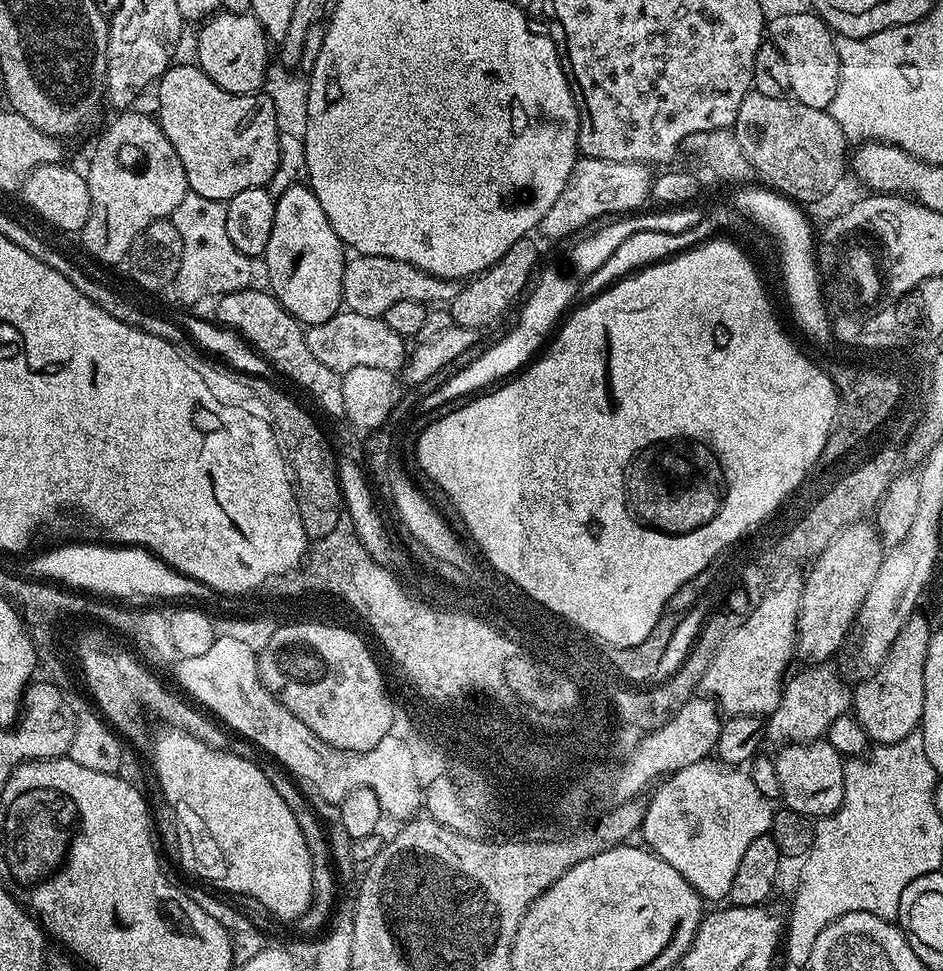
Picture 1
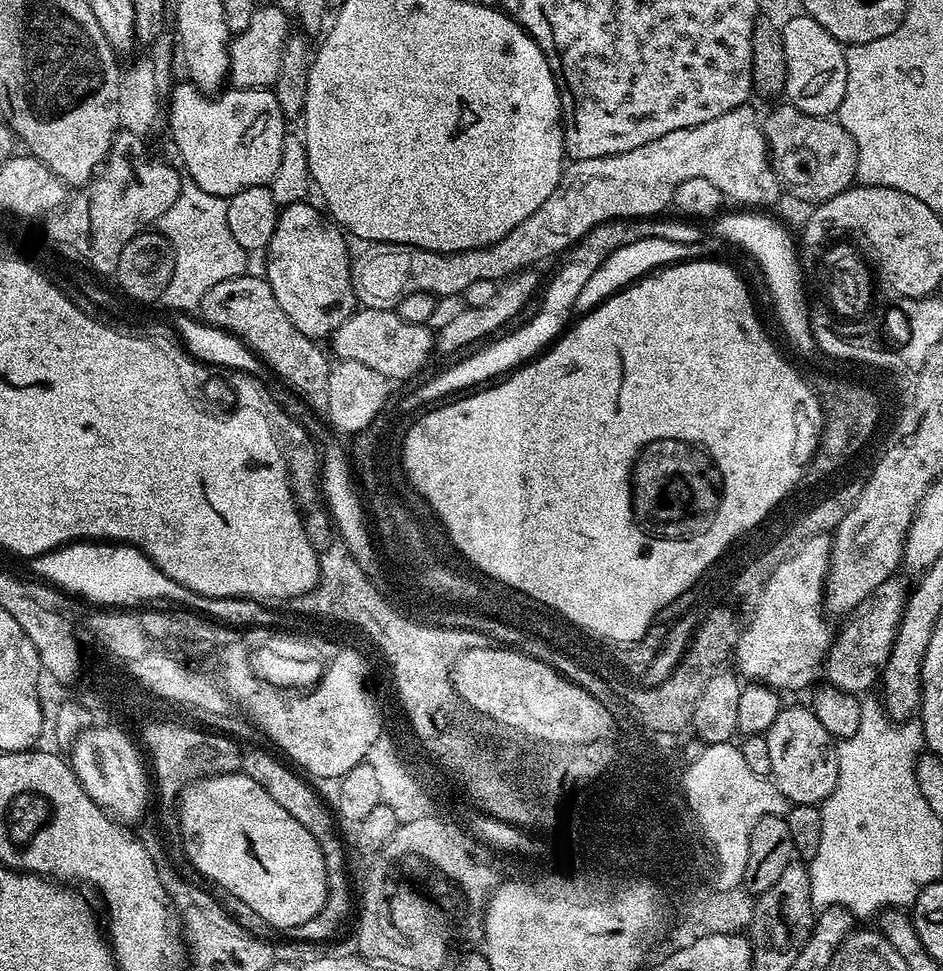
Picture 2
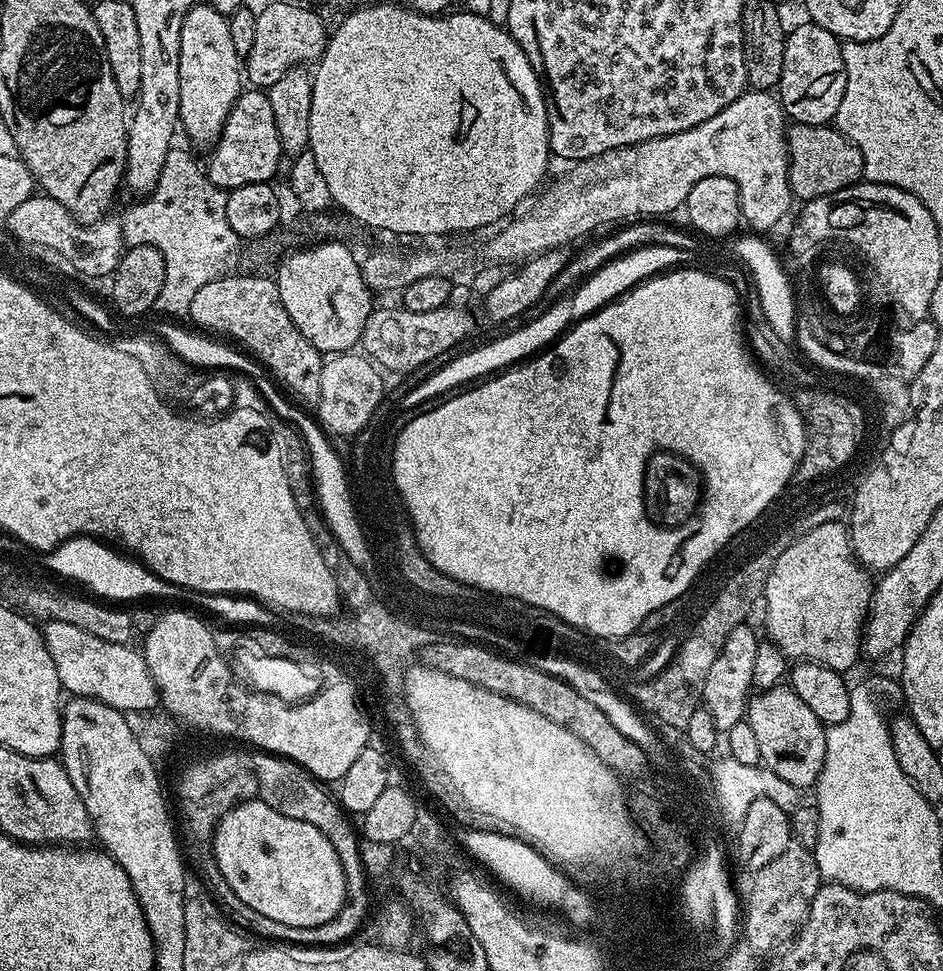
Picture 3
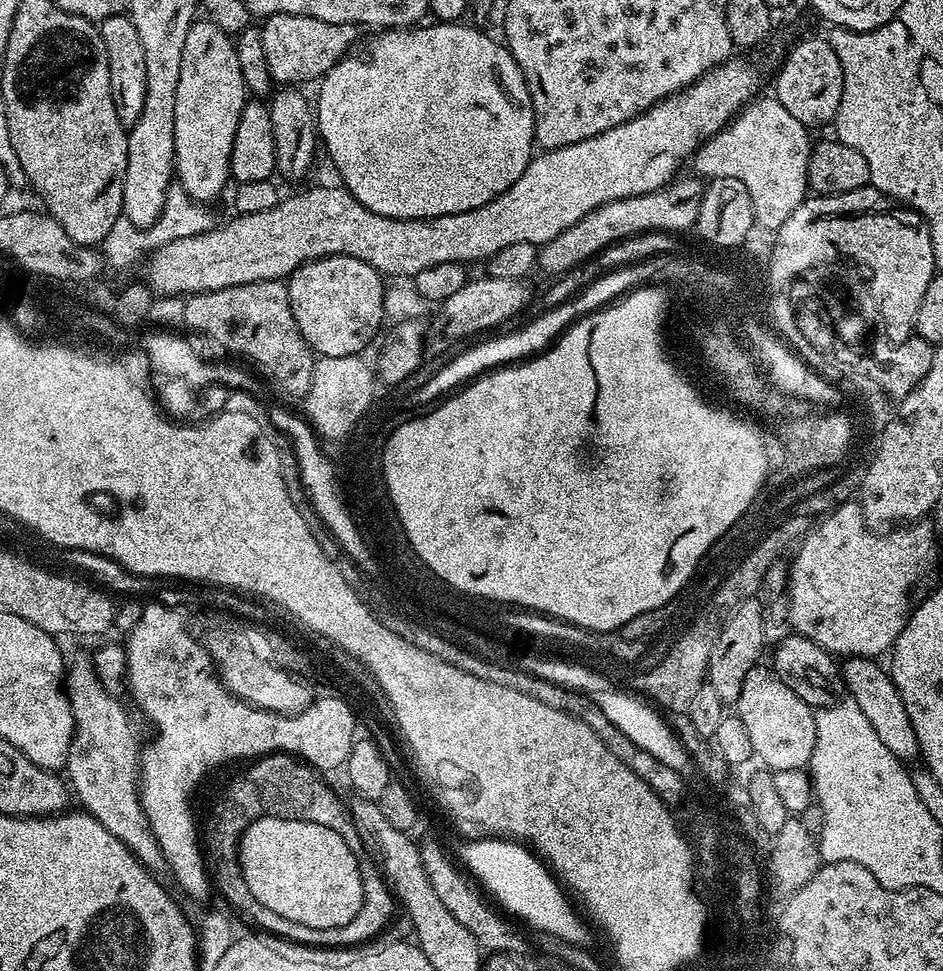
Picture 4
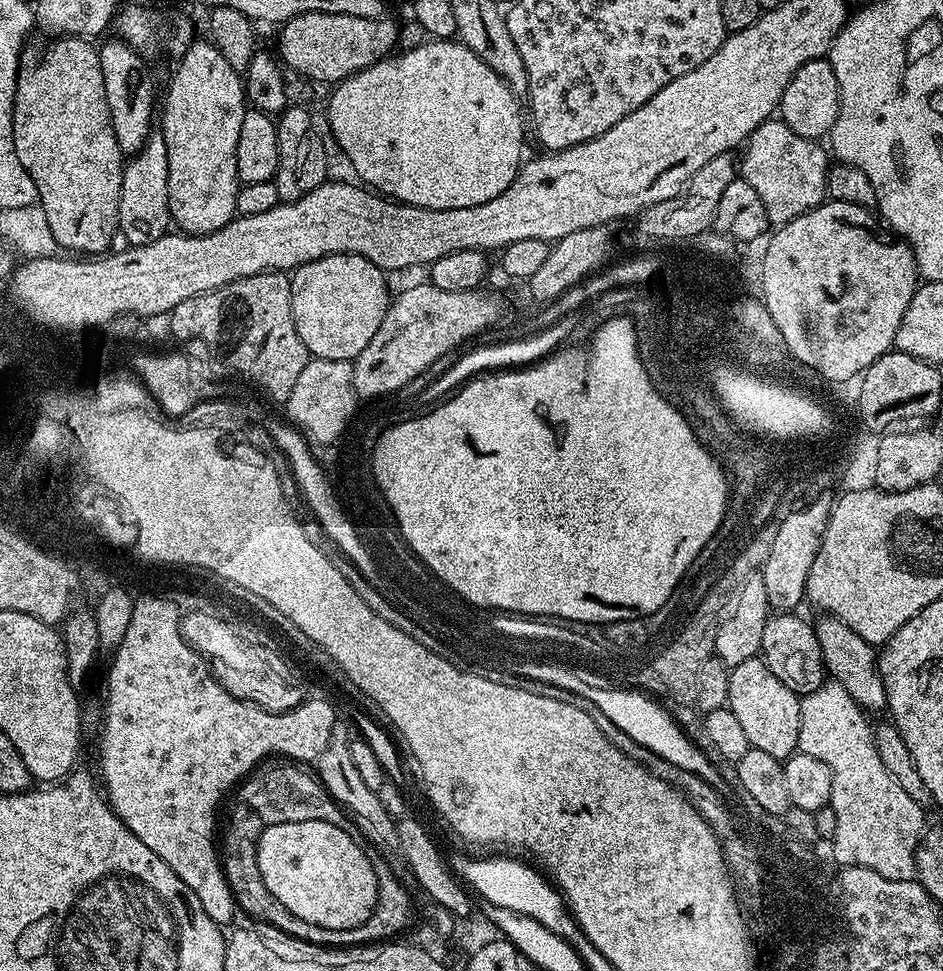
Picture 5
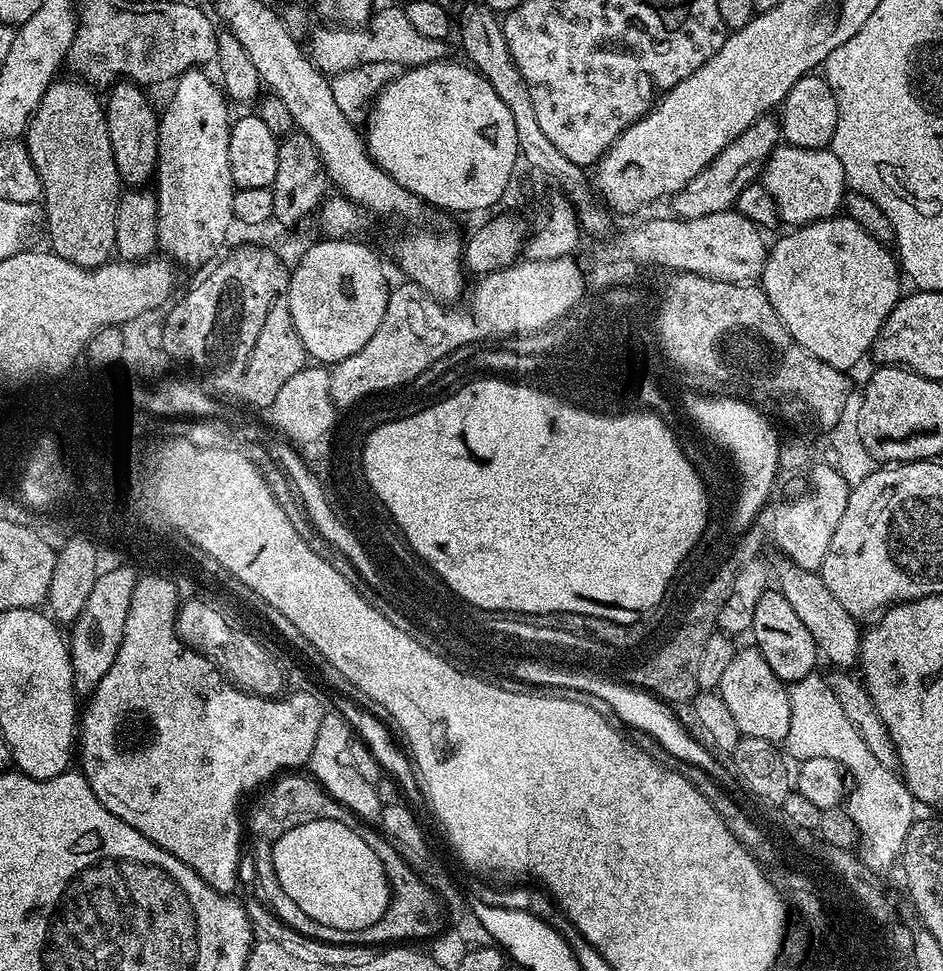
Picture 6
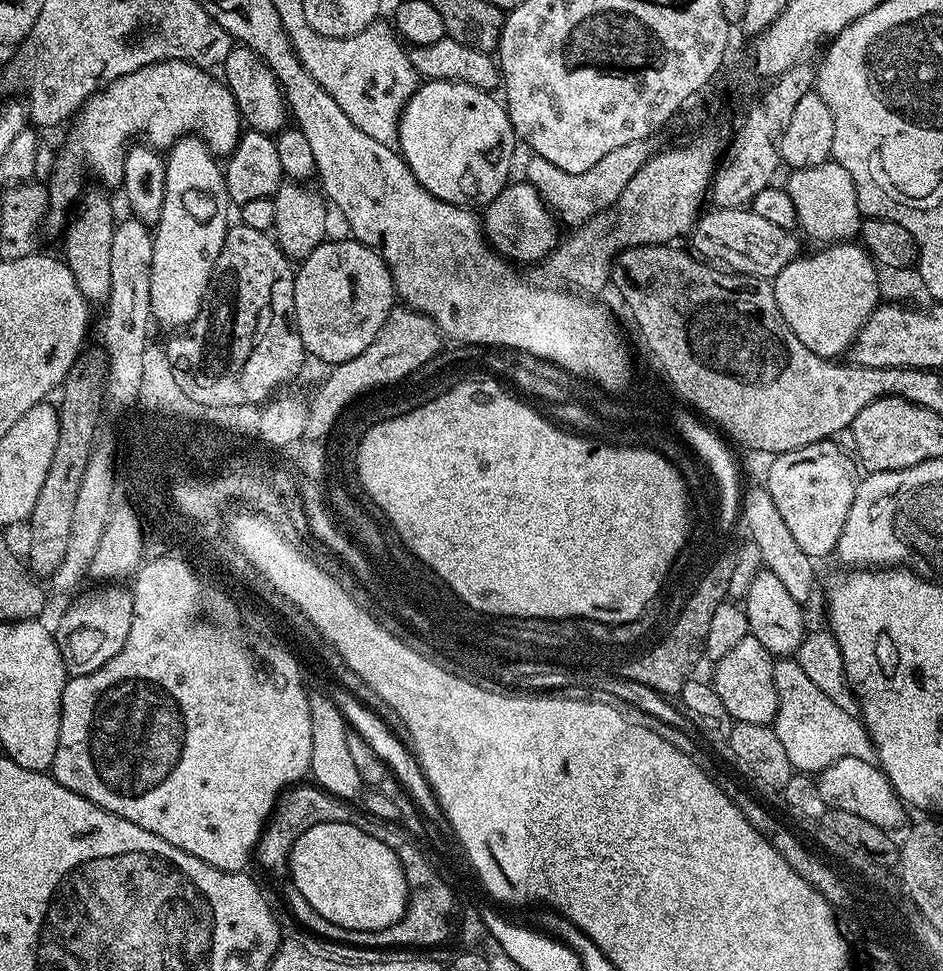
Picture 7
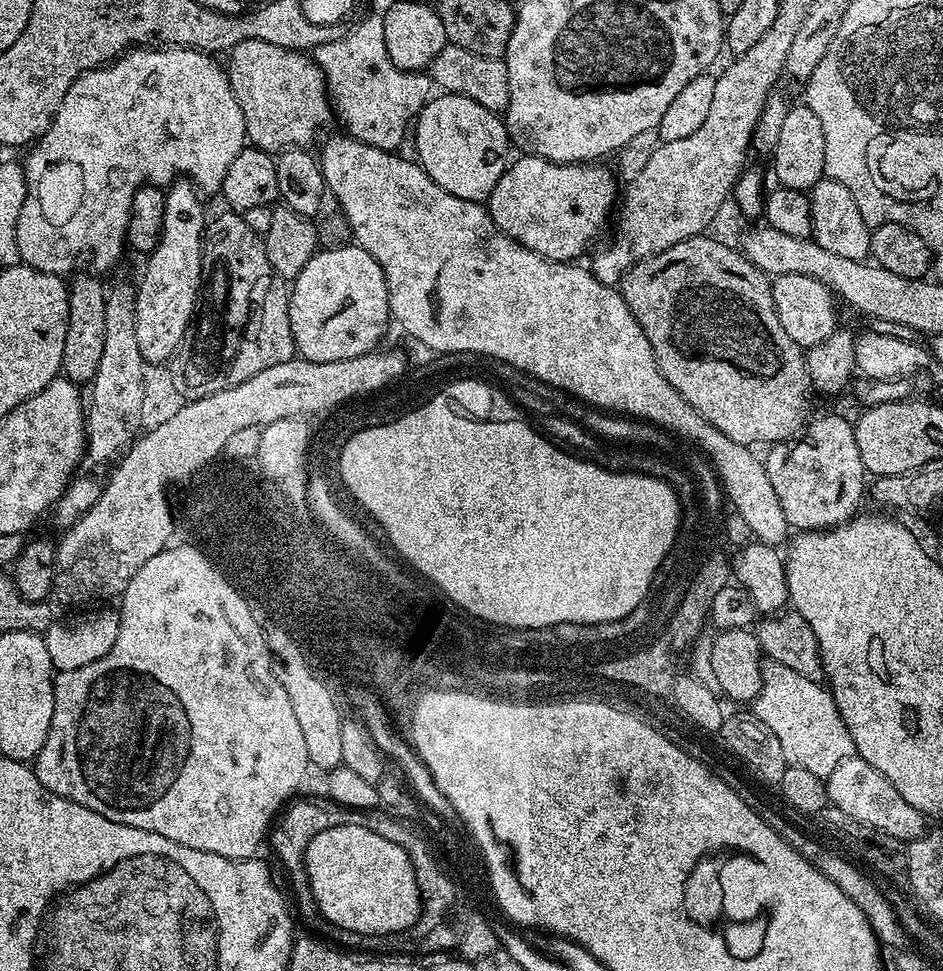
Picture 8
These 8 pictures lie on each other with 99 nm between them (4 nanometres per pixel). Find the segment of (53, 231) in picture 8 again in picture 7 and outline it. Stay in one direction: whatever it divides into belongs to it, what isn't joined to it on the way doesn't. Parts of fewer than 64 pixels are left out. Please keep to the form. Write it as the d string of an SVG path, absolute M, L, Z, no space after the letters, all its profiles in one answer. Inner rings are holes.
M163 60L160 64L147 64L142 66L138 70L134 70L134 74L126 74L122 78L118 78L114 82L107 84L101 92L95 92L93 96L89 97L88 100L84 101L84 107L79 109L78 115L71 121L72 129L68 132L68 141L64 144L64 149L60 152L60 157L56 160L56 169L52 172L52 181L47 181L48 190L48 202L49 209L47 211L46 220L49 224L52 223L57 230L63 229L66 224L66 214L64 216L64 211L68 208L68 203L75 201L77 197L81 195L82 187L80 188L80 179L84 176L83 164L101 180L99 183L104 184L116 184L119 185L124 178L124 154L126 151L126 145L129 142L135 141L137 138L144 137L147 143L151 144L153 148L157 150L167 150L180 140L183 136L193 135L199 136L205 144L208 145L208 149L212 151L217 157L224 158L227 157L236 148L236 144L240 141L242 135L242 121L240 119L240 111L236 109L236 99L232 96L232 91L229 90L227 84L221 82L219 79L216 80L212 77L213 73L211 71L200 68L197 64L192 64L188 60Z

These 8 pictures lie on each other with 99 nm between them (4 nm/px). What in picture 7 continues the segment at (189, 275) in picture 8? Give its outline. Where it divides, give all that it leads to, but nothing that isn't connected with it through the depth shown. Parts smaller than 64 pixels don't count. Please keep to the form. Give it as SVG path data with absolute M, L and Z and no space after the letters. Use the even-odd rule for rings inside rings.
M191 134L167 149L166 198L162 218L154 226L154 258L150 262L151 319L164 328L184 330L200 314L200 307L212 277L222 242L230 227L230 201L224 168L199 136Z

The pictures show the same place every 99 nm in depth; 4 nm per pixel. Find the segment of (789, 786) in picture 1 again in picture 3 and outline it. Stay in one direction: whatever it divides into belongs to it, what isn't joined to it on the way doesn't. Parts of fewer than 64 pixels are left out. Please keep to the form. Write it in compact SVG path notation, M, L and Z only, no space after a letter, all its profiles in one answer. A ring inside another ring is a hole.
M777 686L757 691L747 704L746 719L754 729L763 767L801 790L811 789L826 758L826 725L794 694L791 687Z

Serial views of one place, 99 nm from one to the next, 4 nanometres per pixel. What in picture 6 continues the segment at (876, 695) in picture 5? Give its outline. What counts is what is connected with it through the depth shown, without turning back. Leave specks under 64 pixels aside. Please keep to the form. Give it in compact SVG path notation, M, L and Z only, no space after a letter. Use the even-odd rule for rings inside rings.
M777 560L776 568L774 564L775 587L784 595L786 602L790 602L790 607L797 612L798 619L806 626L806 630L810 630L810 638L814 638L819 655L823 659L825 656L837 669L855 669L860 658L862 635L862 628L856 625L859 624L857 617L848 613L846 606L842 606L842 602L830 594L830 586L826 586L819 572L806 570L792 560Z

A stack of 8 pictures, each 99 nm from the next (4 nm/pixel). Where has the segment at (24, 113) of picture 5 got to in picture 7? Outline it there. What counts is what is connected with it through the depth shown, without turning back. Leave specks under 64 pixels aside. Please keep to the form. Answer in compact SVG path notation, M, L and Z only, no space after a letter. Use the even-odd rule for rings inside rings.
M99 187L92 188L79 197L76 214L67 221L63 229L64 265L74 274L74 282L78 282L78 290L90 302L107 301L110 294L110 242L114 242L114 230L117 221L112 220L112 204L108 196Z

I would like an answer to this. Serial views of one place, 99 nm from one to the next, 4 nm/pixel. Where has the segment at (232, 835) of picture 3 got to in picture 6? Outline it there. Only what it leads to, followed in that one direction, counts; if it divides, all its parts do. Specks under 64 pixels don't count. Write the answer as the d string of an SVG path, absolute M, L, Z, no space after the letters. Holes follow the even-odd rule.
M319 820L306 822L306 826L294 826L294 830L286 830L282 838L272 844L274 860L273 874L278 885L295 901L298 910L302 910L322 926L334 927L343 932L353 932L374 926L386 914L388 902L392 899L392 890L388 886L388 875L371 846L365 842L359 832L350 826L342 826L342 822Z

